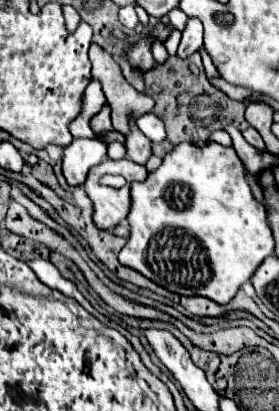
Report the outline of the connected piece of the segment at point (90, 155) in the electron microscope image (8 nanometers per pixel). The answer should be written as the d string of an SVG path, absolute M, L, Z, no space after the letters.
M82 138L72 140L72 144L64 148L62 174L70 186L84 184L88 170L102 160L106 160L106 142Z

